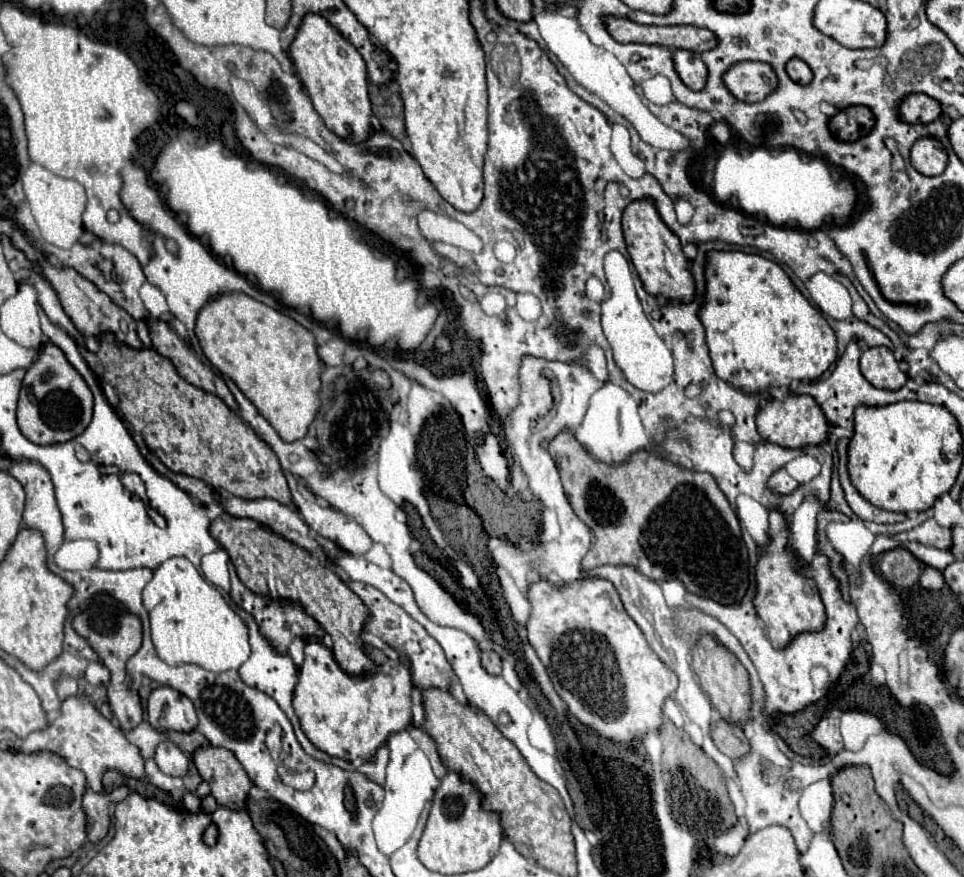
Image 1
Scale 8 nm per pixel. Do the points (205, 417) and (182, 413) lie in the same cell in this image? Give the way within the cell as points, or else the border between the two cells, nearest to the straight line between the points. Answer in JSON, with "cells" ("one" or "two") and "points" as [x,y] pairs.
{"cells":"one","points":[[205,414]]}

